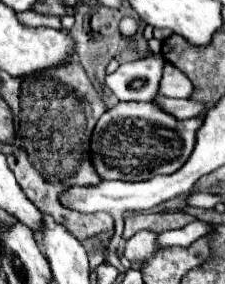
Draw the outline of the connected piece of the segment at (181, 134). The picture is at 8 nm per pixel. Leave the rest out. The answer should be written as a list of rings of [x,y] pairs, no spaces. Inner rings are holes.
[[[117,103],[113,109],[107,109],[91,135],[91,165],[99,173],[101,179],[121,179],[121,181],[147,181],[155,175],[171,175],[179,171],[183,163],[189,159],[195,145],[195,131],[203,123],[203,117],[193,117],[185,121],[177,121],[173,115],[163,113],[153,103]]]

